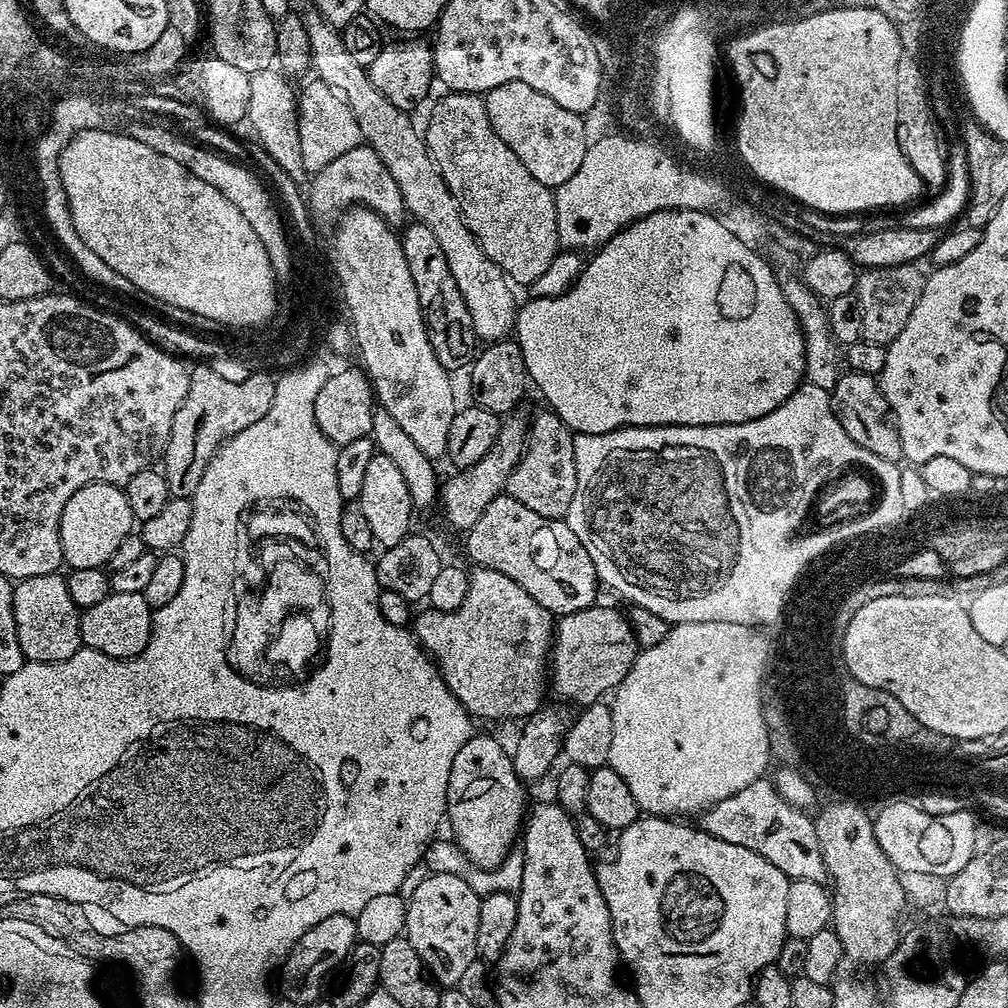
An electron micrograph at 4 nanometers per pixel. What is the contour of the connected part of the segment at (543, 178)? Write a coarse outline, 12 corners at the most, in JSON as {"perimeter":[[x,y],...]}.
{"perimeter":[[526,82],[484,96],[498,138],[542,186],[586,158],[581,113]]}

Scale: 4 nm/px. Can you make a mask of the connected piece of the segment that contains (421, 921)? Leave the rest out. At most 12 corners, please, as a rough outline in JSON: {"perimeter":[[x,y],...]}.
{"perimeter":[[434,873],[406,900],[403,935],[440,986],[478,957],[480,896]]}

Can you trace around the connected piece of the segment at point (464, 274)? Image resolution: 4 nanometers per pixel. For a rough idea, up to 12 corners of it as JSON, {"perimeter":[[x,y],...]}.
{"perimeter":[[305,11],[310,68],[358,118],[405,209],[438,238],[484,342],[518,303],[428,153],[421,129]]}

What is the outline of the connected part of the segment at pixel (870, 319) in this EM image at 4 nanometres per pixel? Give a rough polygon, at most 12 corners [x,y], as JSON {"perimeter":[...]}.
{"perimeter":[[915,263],[857,275],[861,340],[902,334],[926,276]]}

